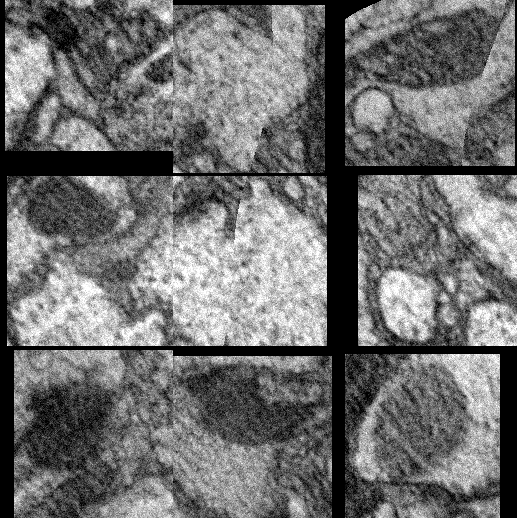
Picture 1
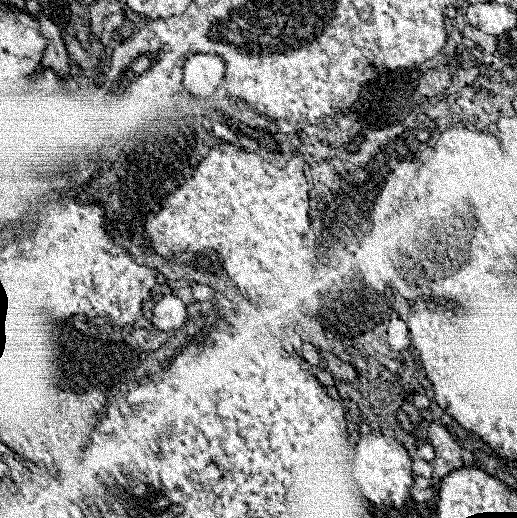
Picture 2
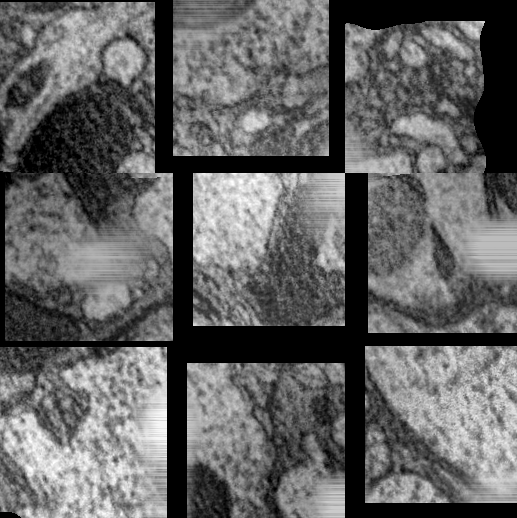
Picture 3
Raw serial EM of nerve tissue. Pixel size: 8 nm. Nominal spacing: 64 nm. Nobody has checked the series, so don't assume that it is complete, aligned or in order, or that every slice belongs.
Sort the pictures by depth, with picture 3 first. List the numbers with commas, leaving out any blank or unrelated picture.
3, 2, 1

